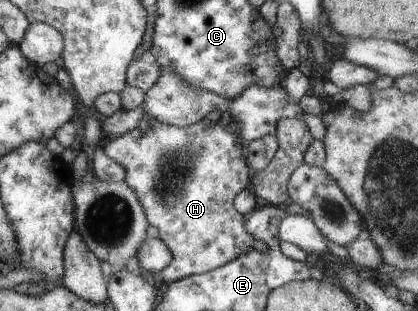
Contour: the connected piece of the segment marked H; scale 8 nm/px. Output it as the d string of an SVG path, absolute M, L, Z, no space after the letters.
M146 114L144 119L147 120L147 129L144 134L141 134L140 130L135 126L133 130L128 130L117 137L106 137L101 147L103 149L103 154L105 154L107 158L110 158L113 162L117 162L117 164L121 164L121 166L125 168L123 182L133 189L141 208L143 208L146 221L151 226L157 228L158 238L167 246L167 250L171 252L171 262L169 262L163 270L160 270L161 272L159 272L159 274L161 274L161 280L157 283L161 282L163 285L170 285L171 282L179 280L187 275L201 274L208 270L213 270L233 260L233 258L237 258L239 254L247 252L247 250L251 249L253 246L256 246L255 240L250 234L247 234L247 230L245 230L245 226L243 226L245 217L240 212L237 212L235 206L233 206L233 199L239 194L239 191L249 187L251 184L248 173L249 167L246 165L246 160L243 159L243 154L241 152L241 141L239 139L239 134L237 134L237 124L230 118L227 124L221 124L219 123L220 120L217 120L213 123L214 125L205 126L204 120L201 118L201 120L195 122L195 124L179 127L163 122L154 122L152 125L149 125L149 117Z

